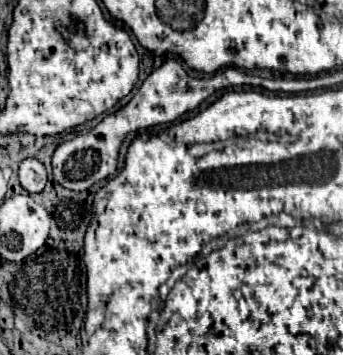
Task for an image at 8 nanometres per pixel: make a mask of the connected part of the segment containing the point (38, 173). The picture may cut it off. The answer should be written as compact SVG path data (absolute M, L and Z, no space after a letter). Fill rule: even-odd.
M26 158L20 162L18 178L20 178L22 188L26 188L28 192L42 192L48 182L46 166L36 158Z

